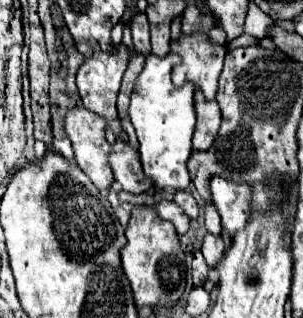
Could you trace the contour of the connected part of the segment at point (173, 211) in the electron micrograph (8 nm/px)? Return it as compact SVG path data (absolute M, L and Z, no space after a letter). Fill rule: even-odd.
M161 200L159 206L157 206L157 214L163 218L163 220L169 220L175 224L177 228L177 234L185 234L189 230L189 222L191 218L183 212L181 206L177 206L175 202L169 202L169 200Z

